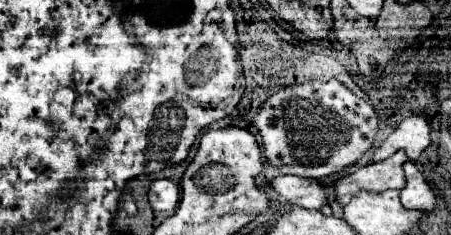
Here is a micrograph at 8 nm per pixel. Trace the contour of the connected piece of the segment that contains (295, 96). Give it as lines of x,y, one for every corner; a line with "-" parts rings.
309,80
277,88
259,108
255,126
263,138
263,154
273,168
303,178
325,178
355,164
373,144
377,114
339,80

